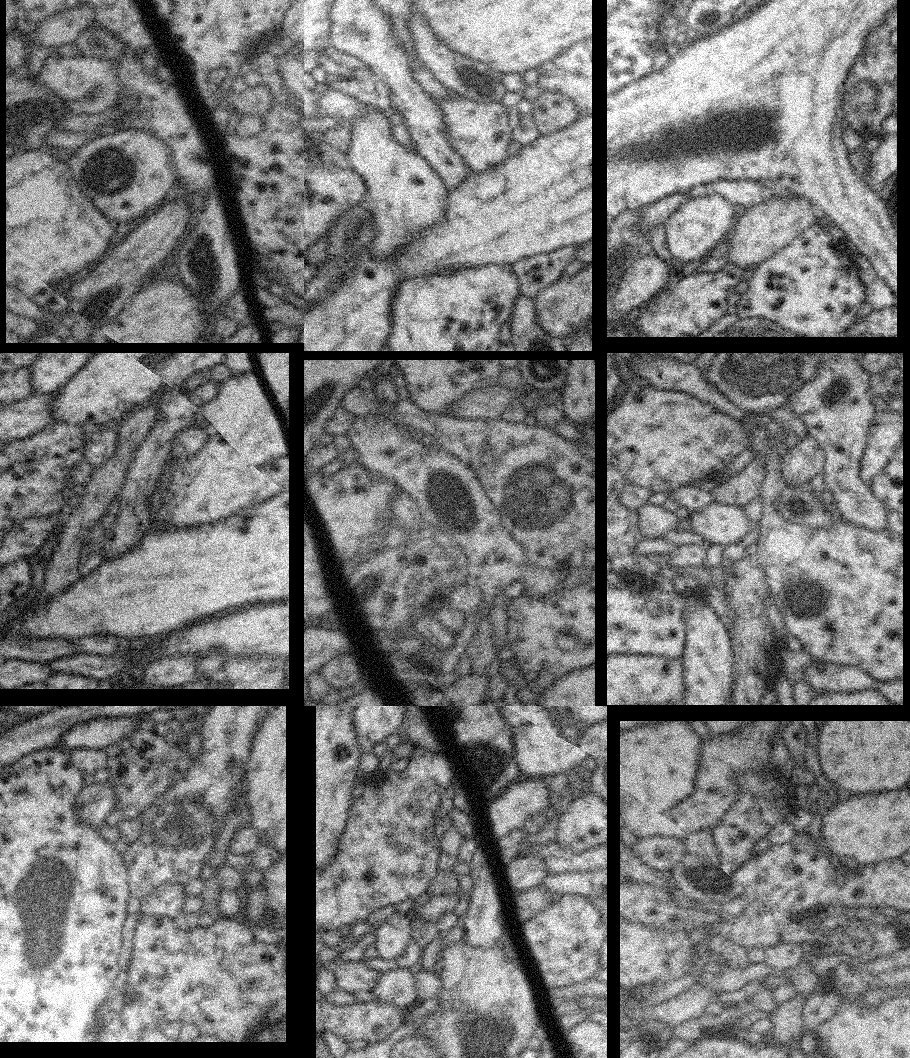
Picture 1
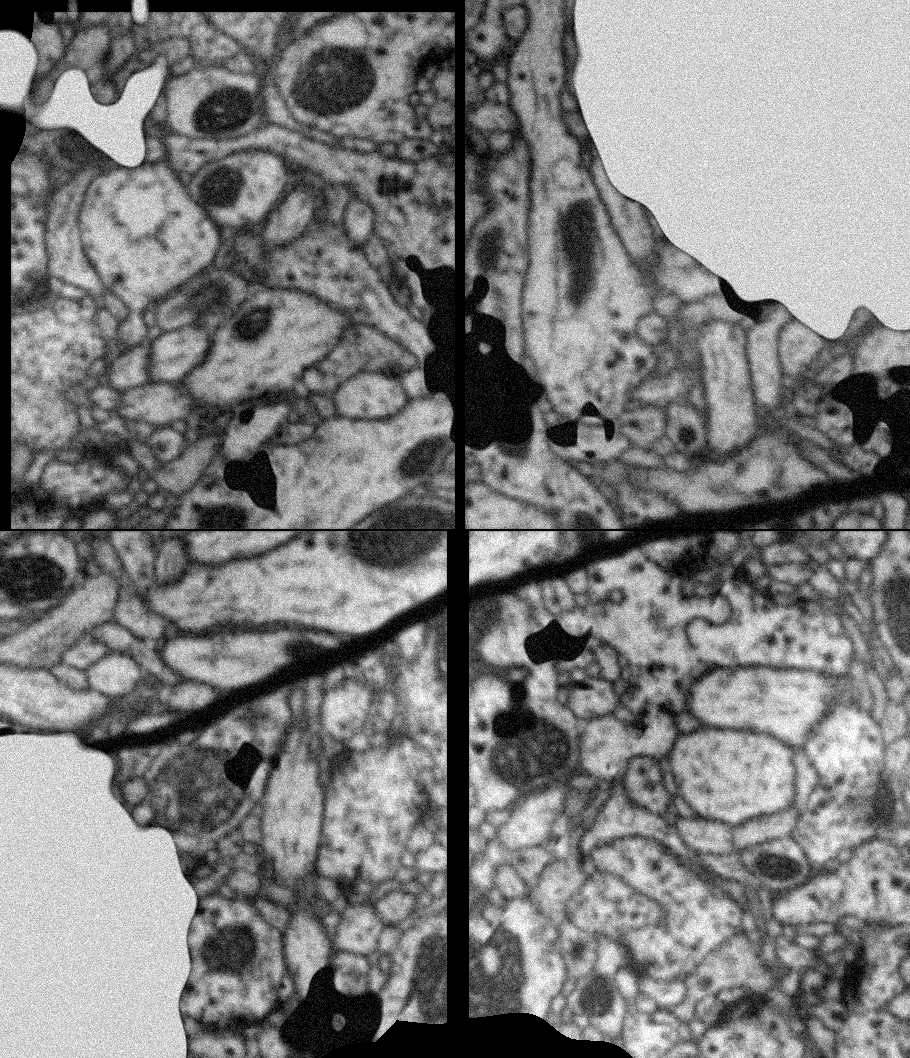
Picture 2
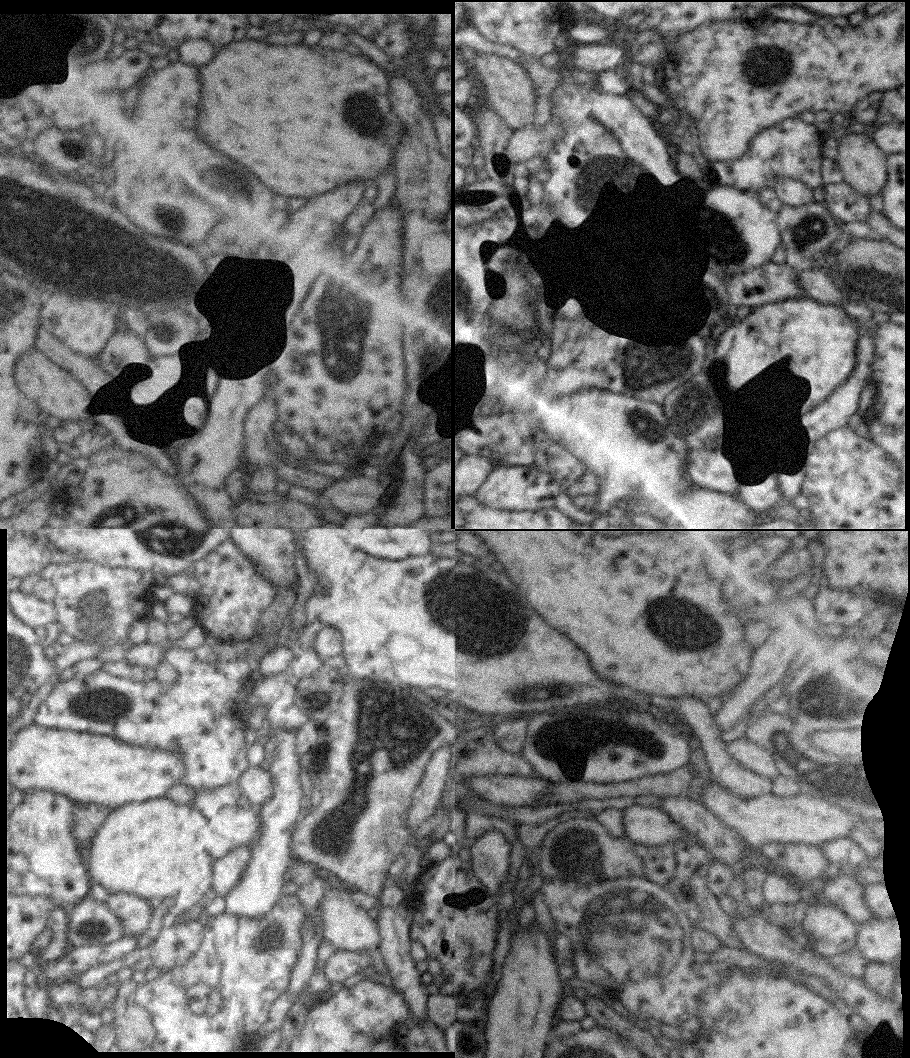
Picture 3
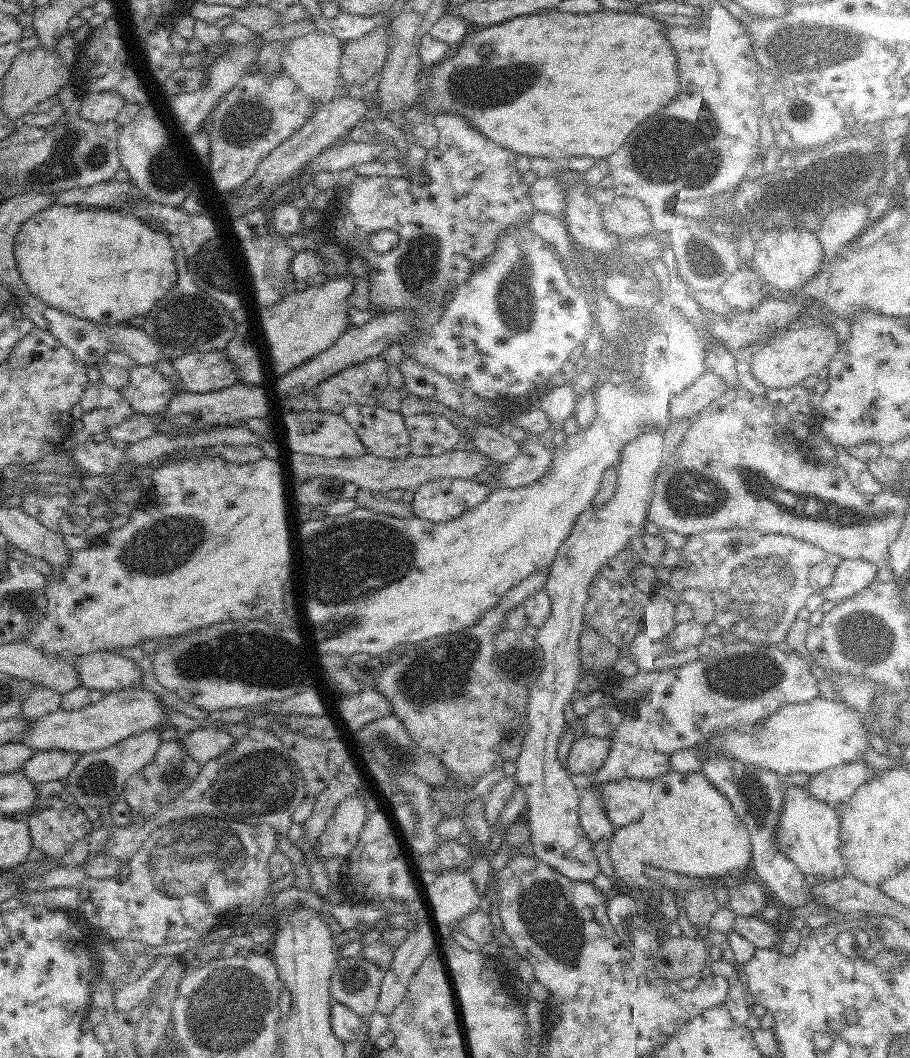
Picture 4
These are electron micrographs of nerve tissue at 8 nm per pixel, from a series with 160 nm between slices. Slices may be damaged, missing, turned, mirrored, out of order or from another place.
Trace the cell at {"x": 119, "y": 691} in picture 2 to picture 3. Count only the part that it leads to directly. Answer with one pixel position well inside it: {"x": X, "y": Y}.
{"x": 730, "y": 776}

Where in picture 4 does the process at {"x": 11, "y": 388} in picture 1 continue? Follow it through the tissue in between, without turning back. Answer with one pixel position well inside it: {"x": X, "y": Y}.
{"x": 150, "y": 393}

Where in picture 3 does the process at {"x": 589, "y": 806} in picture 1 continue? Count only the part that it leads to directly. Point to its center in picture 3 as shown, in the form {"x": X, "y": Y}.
{"x": 227, "y": 872}

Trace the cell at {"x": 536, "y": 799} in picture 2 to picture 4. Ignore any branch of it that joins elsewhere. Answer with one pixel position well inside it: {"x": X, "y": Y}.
{"x": 454, "y": 896}

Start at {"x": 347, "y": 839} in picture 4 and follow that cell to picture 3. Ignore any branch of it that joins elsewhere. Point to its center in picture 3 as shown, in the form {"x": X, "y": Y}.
{"x": 490, "y": 853}

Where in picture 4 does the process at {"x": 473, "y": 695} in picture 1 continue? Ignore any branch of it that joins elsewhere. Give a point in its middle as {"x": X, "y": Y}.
{"x": 588, "y": 754}

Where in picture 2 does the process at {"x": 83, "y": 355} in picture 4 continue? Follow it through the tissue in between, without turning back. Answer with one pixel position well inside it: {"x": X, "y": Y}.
{"x": 68, "y": 262}

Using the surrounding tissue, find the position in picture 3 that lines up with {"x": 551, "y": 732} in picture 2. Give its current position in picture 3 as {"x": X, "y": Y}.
{"x": 317, "y": 824}

